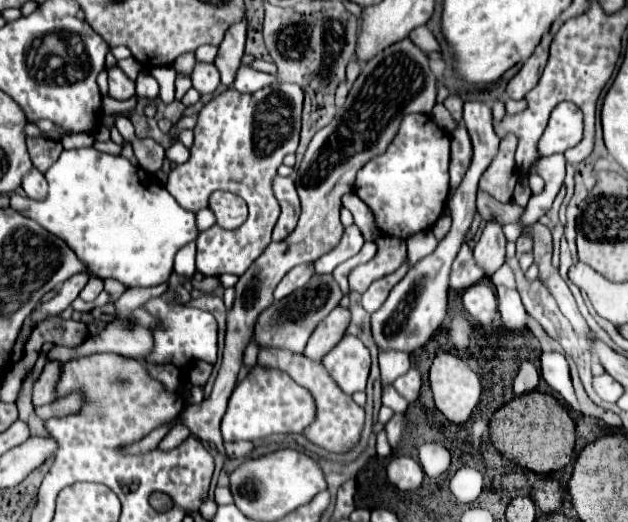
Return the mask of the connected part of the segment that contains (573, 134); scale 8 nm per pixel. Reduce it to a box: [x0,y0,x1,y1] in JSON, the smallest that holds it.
[538,102,584,156]

